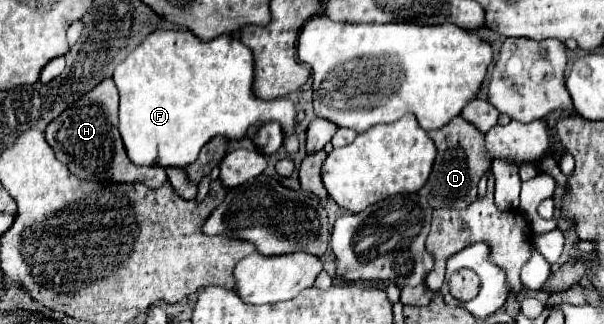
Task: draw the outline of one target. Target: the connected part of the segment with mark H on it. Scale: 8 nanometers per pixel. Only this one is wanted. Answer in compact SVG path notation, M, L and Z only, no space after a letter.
M112 78L102 80L88 94L70 104L58 118L46 126L46 140L56 152L56 158L82 180L112 180L112 182L142 182L158 188L166 182L166 172L160 166L136 166L130 162L122 136L118 132L118 90Z

